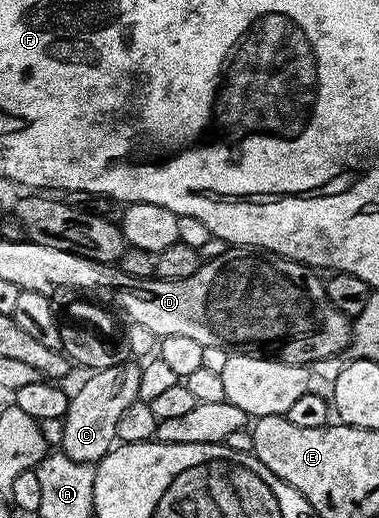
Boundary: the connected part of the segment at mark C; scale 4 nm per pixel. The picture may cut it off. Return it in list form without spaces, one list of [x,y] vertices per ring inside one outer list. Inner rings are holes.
[[[129,360],[123,364],[116,364],[112,368],[95,370],[90,378],[78,391],[73,391],[70,407],[66,417],[61,419],[63,438],[60,445],[61,453],[66,454],[77,462],[96,464],[116,445],[116,423],[120,416],[138,401],[140,388],[141,365],[137,361]]]

